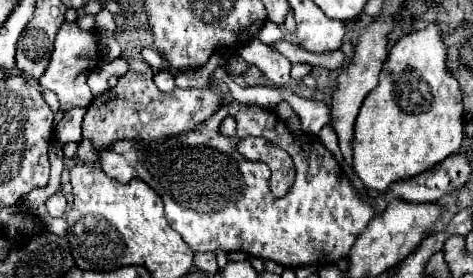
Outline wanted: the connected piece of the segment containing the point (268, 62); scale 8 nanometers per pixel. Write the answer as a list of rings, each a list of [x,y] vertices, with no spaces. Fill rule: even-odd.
[[[252,40],[238,52],[248,64],[258,66],[276,86],[286,86],[290,82],[290,62],[272,46],[262,40]]]

